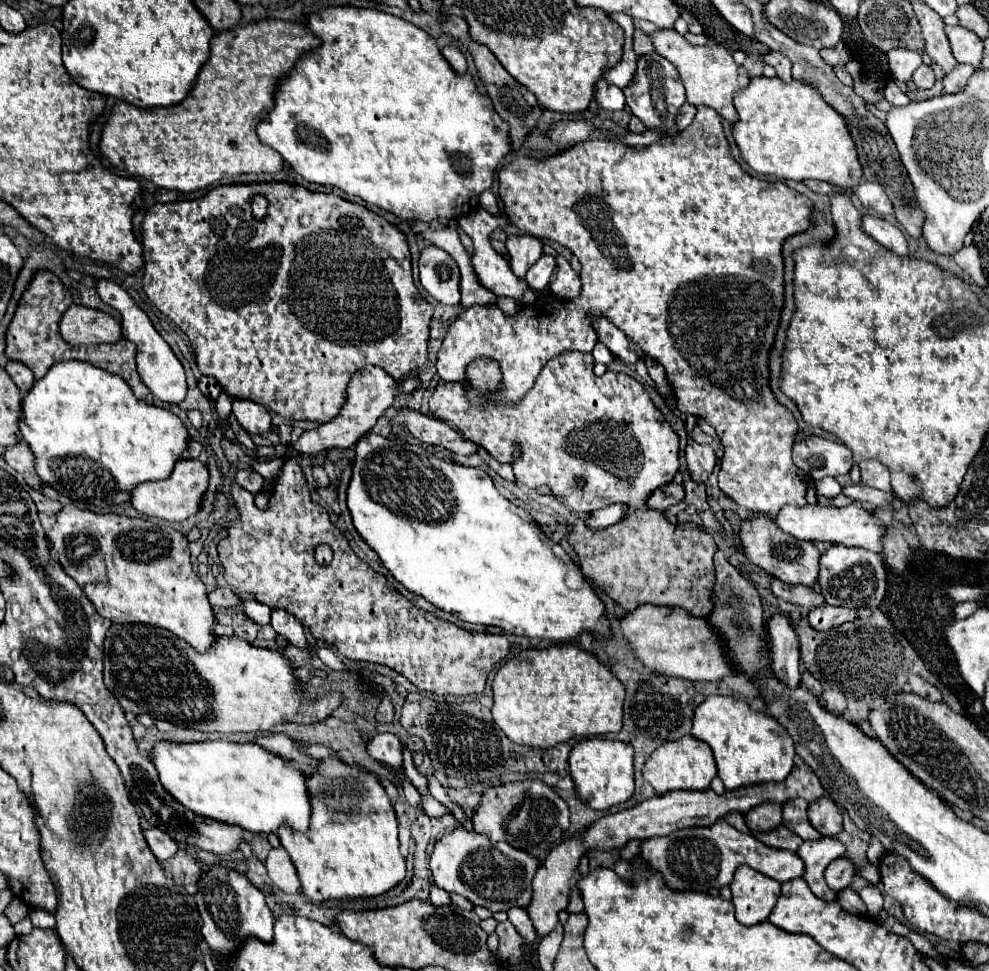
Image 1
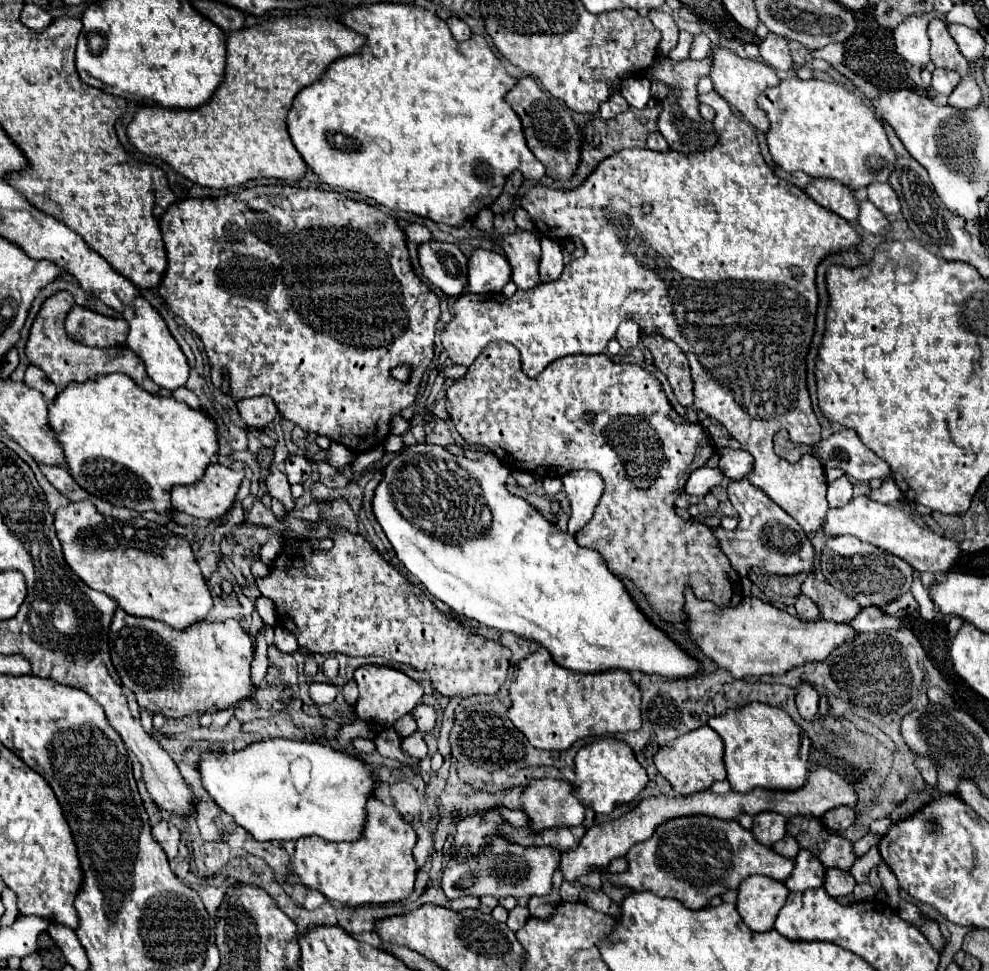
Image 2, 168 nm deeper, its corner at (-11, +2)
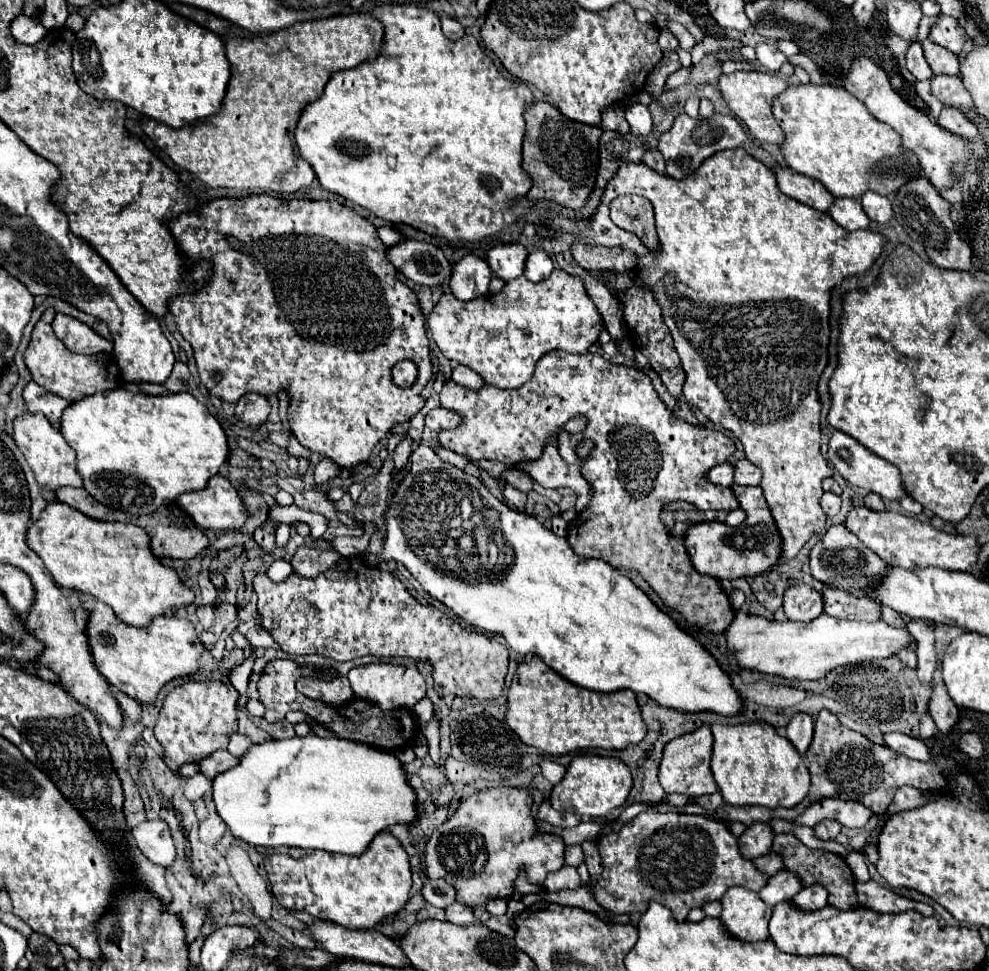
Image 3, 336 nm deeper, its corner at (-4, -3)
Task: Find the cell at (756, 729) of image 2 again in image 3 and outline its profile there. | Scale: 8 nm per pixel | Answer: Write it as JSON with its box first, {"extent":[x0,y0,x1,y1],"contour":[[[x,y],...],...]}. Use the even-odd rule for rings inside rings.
{"extent":[711,721,809,807],"contour":[[[751,721],[741,725],[711,725],[715,743],[711,769],[725,803],[761,805],[761,807],[795,807],[809,791],[809,769],[803,755],[781,737],[773,725]]]}

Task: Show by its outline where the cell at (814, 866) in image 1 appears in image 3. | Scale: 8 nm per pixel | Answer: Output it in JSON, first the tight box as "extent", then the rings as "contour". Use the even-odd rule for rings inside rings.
{"extent":[759,869,803,907],"contour":[[[781,869],[779,873],[775,873],[769,883],[759,891],[759,897],[769,905],[775,907],[781,901],[787,901],[791,897],[795,897],[795,893],[799,893],[803,885],[799,885],[799,877],[795,877],[795,873],[787,873],[787,869]]]}

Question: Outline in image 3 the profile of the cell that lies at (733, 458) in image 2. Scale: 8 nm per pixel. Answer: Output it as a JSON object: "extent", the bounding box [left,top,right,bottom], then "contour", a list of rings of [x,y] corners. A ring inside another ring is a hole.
{"extent":[733,459,761,485],"contour":[[[739,459],[735,463],[735,473],[733,473],[733,483],[737,485],[759,485],[761,481],[761,471],[747,459]]]}

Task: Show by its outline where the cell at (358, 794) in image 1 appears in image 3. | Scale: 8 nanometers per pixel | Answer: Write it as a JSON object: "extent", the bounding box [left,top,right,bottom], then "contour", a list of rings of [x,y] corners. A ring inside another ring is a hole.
{"extent":[265,831,411,929],"contour":[[[389,831],[379,833],[359,857],[311,851],[301,859],[293,859],[287,853],[271,853],[265,857],[265,871],[273,897],[285,909],[305,911],[347,929],[369,929],[383,917],[397,913],[407,903],[411,889],[409,855]]]}

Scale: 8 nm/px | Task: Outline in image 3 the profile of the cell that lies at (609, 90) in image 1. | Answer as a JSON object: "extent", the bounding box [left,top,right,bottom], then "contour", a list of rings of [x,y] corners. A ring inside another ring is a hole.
{"extent":[625,103,653,135],"contour":[[[641,103],[627,105],[627,107],[625,107],[625,119],[629,121],[631,131],[633,131],[633,133],[637,133],[637,135],[647,135],[647,133],[653,129],[649,109],[647,109],[647,107],[643,107]]]}

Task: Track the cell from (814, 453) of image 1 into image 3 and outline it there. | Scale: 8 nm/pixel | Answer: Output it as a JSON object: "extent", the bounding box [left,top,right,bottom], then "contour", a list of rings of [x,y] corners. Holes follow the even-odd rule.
{"extent":[827,431,905,499],"contour":[[[835,431],[831,441],[829,441],[829,451],[827,457],[831,461],[831,465],[835,467],[835,471],[841,473],[841,477],[845,481],[849,481],[855,487],[867,489],[871,493],[879,493],[885,499],[901,499],[905,497],[905,491],[901,489],[901,475],[899,469],[895,465],[891,465],[889,461],[877,457],[875,453],[871,453],[869,449],[865,449],[861,443],[857,443],[853,437],[849,437],[847,433]]]}

